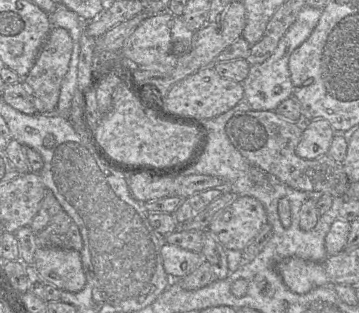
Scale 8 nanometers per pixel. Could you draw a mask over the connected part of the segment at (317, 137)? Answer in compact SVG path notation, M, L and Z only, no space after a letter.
M324 119L308 121L303 125L303 133L296 153L303 159L315 159L327 155L336 131Z

